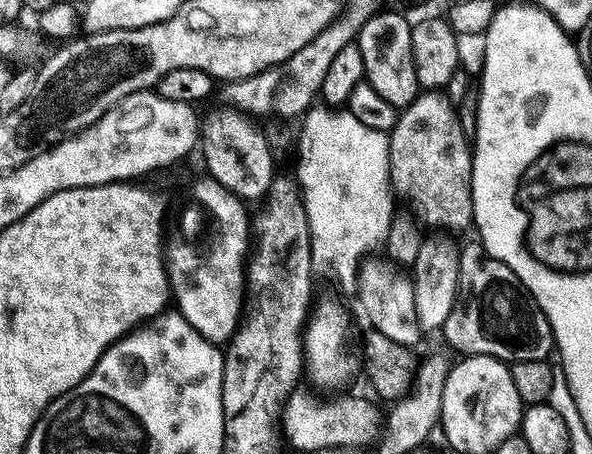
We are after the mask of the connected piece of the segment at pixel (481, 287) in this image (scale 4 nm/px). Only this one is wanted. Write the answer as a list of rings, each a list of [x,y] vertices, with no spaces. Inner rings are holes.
[[[472,240],[459,252],[459,291],[441,334],[463,356],[484,354],[502,362],[544,360],[553,350],[551,325],[543,309],[507,265],[491,257],[483,243]]]

